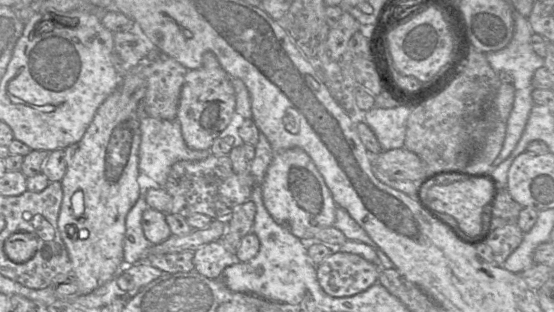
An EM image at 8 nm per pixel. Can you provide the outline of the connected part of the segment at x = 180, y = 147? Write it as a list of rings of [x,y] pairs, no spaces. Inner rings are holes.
[[[141,117],[141,142],[139,146],[139,171],[161,186],[166,183],[172,165],[178,161],[199,161],[207,158],[210,151],[190,149],[182,136],[181,125],[175,120],[162,120],[152,117]]]

